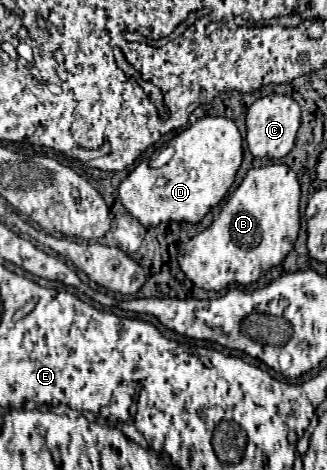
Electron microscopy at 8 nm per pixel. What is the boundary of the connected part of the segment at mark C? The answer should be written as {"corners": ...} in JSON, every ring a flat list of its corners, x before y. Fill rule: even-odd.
{"corners":[[270,93,266,97,260,97,246,111,248,149,254,157,280,159,292,151,298,127,300,127,300,105,292,97,280,93]]}

